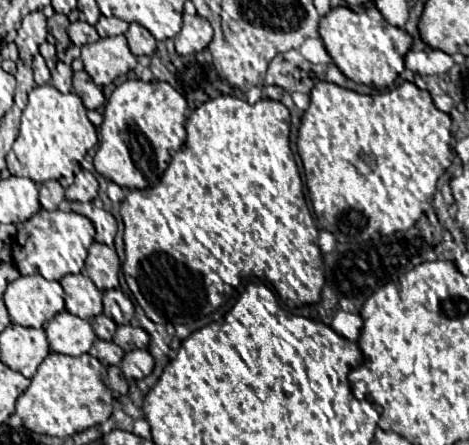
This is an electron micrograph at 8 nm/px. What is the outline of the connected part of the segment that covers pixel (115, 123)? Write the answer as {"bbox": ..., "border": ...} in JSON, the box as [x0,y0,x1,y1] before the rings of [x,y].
{"bbox":[95,79,187,189],"border":[[[127,79],[109,97],[103,113],[101,145],[95,153],[95,171],[105,179],[125,189],[149,189],[155,187],[171,157],[187,141],[185,133],[185,109],[187,101],[165,81],[137,81]]]}

